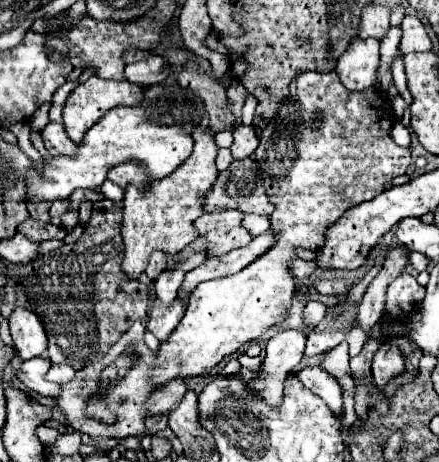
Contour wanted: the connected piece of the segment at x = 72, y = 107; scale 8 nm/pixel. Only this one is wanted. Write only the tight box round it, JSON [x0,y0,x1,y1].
[63,76,145,142]

